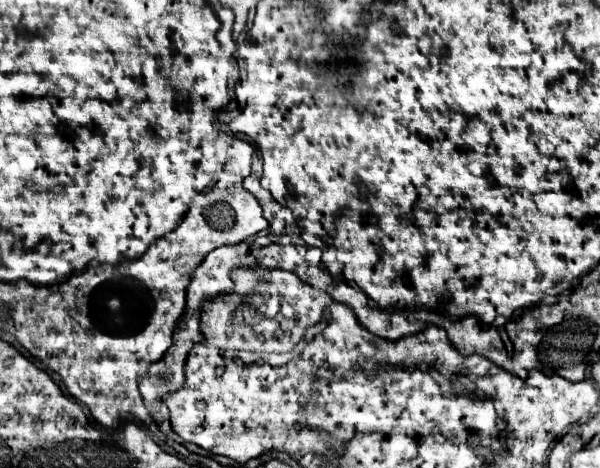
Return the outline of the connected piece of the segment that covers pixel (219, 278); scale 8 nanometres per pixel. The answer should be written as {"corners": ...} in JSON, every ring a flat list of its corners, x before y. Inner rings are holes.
{"corners":[[222,246,212,250,204,262,192,272,192,280,186,288,186,304,200,304,202,296,200,286,204,286,206,294,220,294,222,290,232,288,230,270,234,266,234,246]]}

